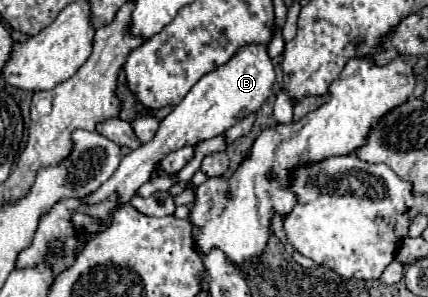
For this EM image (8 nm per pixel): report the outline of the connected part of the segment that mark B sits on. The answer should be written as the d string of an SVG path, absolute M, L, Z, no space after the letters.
M245 44L231 56L227 64L221 64L213 72L201 76L201 80L187 92L187 96L173 108L173 112L161 120L157 136L149 144L143 144L141 148L127 154L115 174L99 190L87 196L85 202L97 204L109 198L113 192L119 192L119 202L127 204L137 194L137 190L153 176L155 164L161 162L169 152L173 152L173 148L209 140L217 134L223 134L249 114L255 114L271 96L273 82L275 66L267 52L267 44Z

